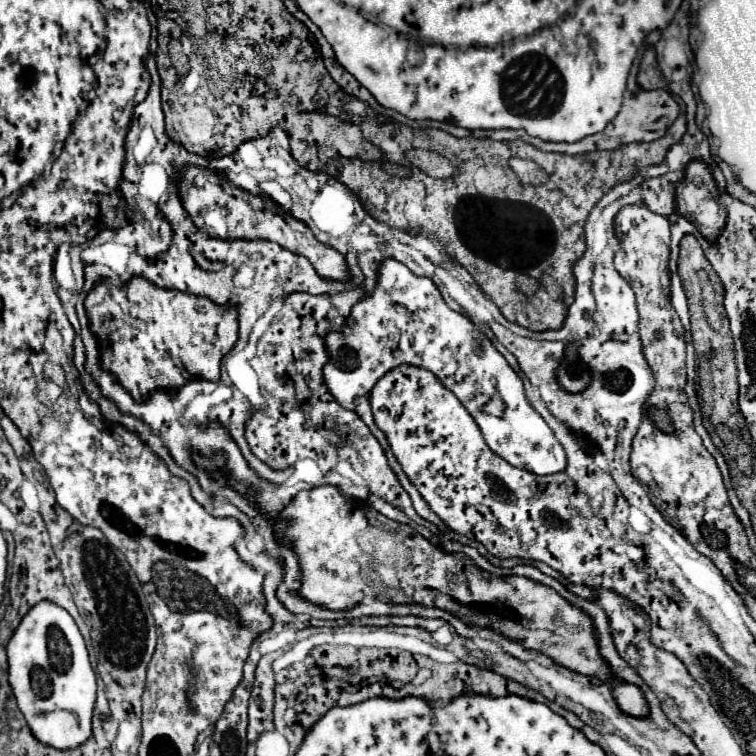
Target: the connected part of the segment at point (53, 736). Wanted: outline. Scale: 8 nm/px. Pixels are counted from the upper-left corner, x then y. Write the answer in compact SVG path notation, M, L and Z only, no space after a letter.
M42 601L30 607L6 645L8 679L34 737L56 749L72 749L90 737L96 701L96 675L90 669L84 637L72 615L56 603Z

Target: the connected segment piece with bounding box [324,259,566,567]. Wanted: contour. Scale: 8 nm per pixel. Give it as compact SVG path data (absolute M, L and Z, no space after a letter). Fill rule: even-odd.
M386 259L378 273L376 291L368 299L352 307L352 313L348 317L348 333L328 333L326 347L332 351L332 361L328 361L324 367L324 379L330 393L342 407L356 411L360 419L370 427L372 435L380 441L398 481L410 493L416 513L422 519L436 523L440 531L452 535L452 539L458 537L456 541L460 541L462 545L478 547L486 559L500 567L514 567L518 563L526 563L522 559L496 559L478 541L460 537L454 531L450 531L442 523L442 519L438 519L438 515L430 511L420 491L410 483L400 463L394 459L386 435L374 423L370 407L370 389L374 387L374 383L378 383L378 379L382 379L382 375L400 365L424 367L432 371L440 379L440 383L446 389L450 389L458 397L458 401L468 409L468 413L478 423L488 447L496 455L506 459L510 465L526 469L536 475L552 475L564 471L566 453L562 445L558 443L546 421L538 415L538 411L528 403L522 379L512 371L506 359L492 347L490 339L482 331L476 331L468 317L452 311L444 303L432 279L416 277L414 273L410 273L406 265L398 263L396 259ZM494 395L498 395L504 401L502 417L492 417L484 411L484 405L488 405Z

